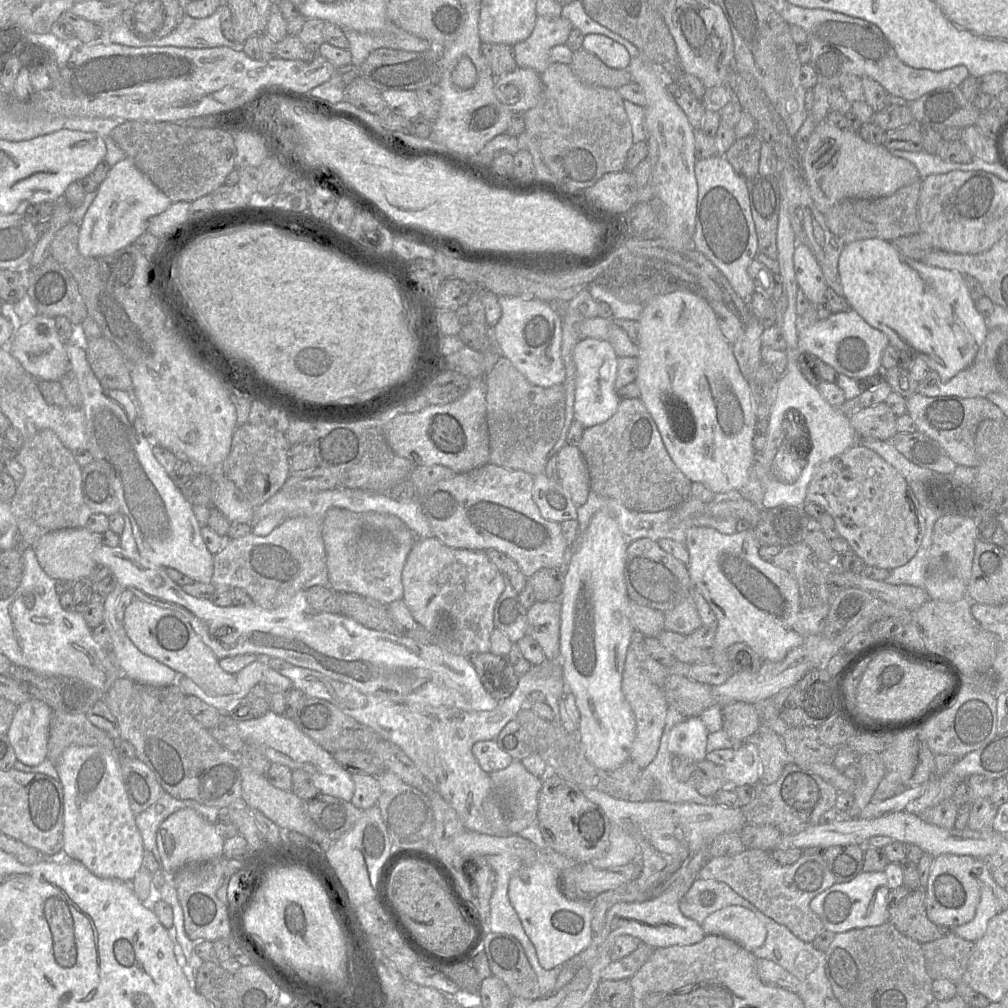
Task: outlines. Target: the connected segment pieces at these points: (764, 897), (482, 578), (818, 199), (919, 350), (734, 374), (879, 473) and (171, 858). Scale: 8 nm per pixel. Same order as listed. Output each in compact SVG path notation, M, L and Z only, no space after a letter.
M745 849L735 855L709 858L698 872L698 878L726 883L766 916L786 926L808 943L812 943L825 929L821 919L810 908L810 902L836 883L820 854L802 855L793 864L781 865L773 859L771 851L758 849Z
M436 538L418 539L408 555L407 561L402 571L403 584L403 600L414 619L420 623L431 635L432 643L439 645L451 654L469 658L475 653L485 653L490 651L490 636L494 627L494 607L495 604L505 588L505 583L508 581L506 577L499 571L495 564L493 564L486 553L483 551L473 551L468 549L453 549L441 543Z
M826 120L817 123L802 154L801 170L815 207L824 215L844 199L890 196L920 179L916 166L908 160L893 156L883 145L864 141L859 132L840 129Z
M879 238L846 244L840 254L838 270L844 297L851 309L869 325L883 332L897 350L910 352L914 358L922 359L942 380L954 377L973 363L989 329L969 295L962 274L908 258L896 250L891 241Z
M674 287L670 290L652 297L643 306L642 314L638 320L638 371L635 383L640 390L640 400L654 420L661 435L663 444L676 465L676 467L690 480L699 482L717 495L735 494L748 481L752 475L755 462L755 450L752 445L754 428L757 422L752 394L747 380L742 376L730 344L723 336L715 313L707 300L698 293L685 287Z
M861 444L816 468L805 502L822 506L833 517L840 536L869 566L892 570L905 565L916 555L925 535L926 518L906 479Z
M191 808L178 810L166 818L156 833L156 845L160 855L162 870L174 874L180 868L198 862L205 862L223 856L224 839L215 825L208 822Z

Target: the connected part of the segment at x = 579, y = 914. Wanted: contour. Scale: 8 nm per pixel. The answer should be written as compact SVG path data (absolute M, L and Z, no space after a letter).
M538 849L538 857L531 864L523 864L510 878L508 899L517 913L523 929L535 947L540 965L552 969L562 965L585 950L591 943L592 901L581 899L572 902L566 899L563 880L559 883L546 879L546 857Z

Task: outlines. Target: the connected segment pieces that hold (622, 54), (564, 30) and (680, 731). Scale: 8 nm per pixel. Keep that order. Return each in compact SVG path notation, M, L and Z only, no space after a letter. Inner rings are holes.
M586 35L583 40L582 49L596 55L610 68L628 69L631 64L631 56L627 49L604 35Z
M538 16L531 35L512 47L517 66L543 73L552 63L551 49L566 44L572 29L570 21L562 16Z
M699 717L687 718L675 725L668 737L668 750L672 757L679 756L694 763L705 760L709 732Z

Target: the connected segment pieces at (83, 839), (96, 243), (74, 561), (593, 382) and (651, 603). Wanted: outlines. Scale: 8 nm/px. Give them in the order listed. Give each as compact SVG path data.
M70 746L55 767L64 795L63 852L98 877L131 882L143 866L144 847L117 754L96 746Z
M124 158L109 170L96 190L96 197L79 227L78 251L85 257L101 258L132 245L146 232L148 220L166 211L171 204L170 199L129 158Z
M86 528L62 529L44 534L32 548L39 565L49 577L55 580L88 580L97 566L93 553L99 544L100 535L91 533Z
M585 338L575 345L573 361L576 369L574 419L579 421L584 428L602 424L616 413L620 403L614 386L618 357L608 341Z
M641 538L628 545L625 563L625 583L631 602L663 613L671 611L690 593L692 582L687 566L661 549L657 542Z

